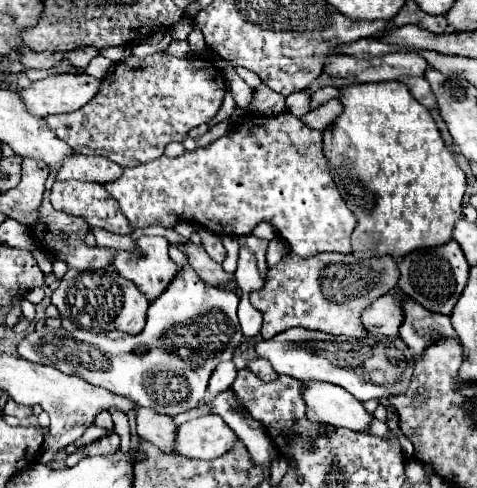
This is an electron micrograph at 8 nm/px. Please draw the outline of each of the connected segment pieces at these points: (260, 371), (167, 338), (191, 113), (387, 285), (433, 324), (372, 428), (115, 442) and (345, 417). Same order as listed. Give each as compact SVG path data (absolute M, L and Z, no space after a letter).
M254 358L254 360L248 364L248 370L252 370L252 372L254 372L260 380L264 380L264 382L272 382L272 380L278 378L278 374L276 374L274 368L270 366L270 362L264 360L264 358Z
M184 266L180 268L180 274L174 278L172 286L168 286L168 290L160 294L156 302L150 304L146 326L140 334L130 336L130 334L120 334L116 330L94 334L82 328L74 332L68 332L64 328L40 328L26 334L20 340L18 356L28 362L54 366L60 372L80 376L90 384L132 398L138 402L138 406L148 406L158 414L176 416L180 412L196 408L196 402L200 402L206 396L208 378L214 372L214 368L224 360L232 360L234 350L240 346L242 328L236 310L238 310L238 296L234 292L208 288L190 266Z
M158 52L148 58L140 58L140 62L118 64L116 70L102 82L100 94L92 98L84 108L70 112L70 114L58 114L48 116L48 126L76 152L90 154L90 156L106 156L112 162L120 162L120 166L138 166L150 160L156 160L164 154L166 144L170 142L184 142L188 132L200 124L210 122L224 100L226 84L220 74L220 70L214 68L214 64L200 62L198 58L174 58L170 54Z
M286 254L274 268L268 270L266 286L260 292L252 292L250 302L252 306L262 312L262 330L260 336L264 340L294 328L302 326L308 330L320 330L332 336L350 336L350 338L364 338L366 328L360 320L360 314L366 306L370 306L376 298L388 294L392 288L396 288L400 278L396 260L392 256L374 256L370 260L358 260L352 254L316 254L310 258L300 258L296 254Z
M410 298L404 300L404 314L406 320L400 328L400 338L410 350L414 350L414 354L424 352L424 348L444 336L456 336L450 324L450 316L428 312Z
M373 417L371 425L367 429L366 433L369 433L375 436L380 436L382 438L387 438L390 436L391 431L389 430L386 423Z
M108 432L102 438L98 438L96 442L92 442L90 446L82 446L74 454L68 454L66 466L78 464L78 460L82 460L88 454L114 454L118 448L120 448L120 436L116 432Z
M302 382L306 418L316 424L332 424L336 428L350 428L362 432L372 416L364 406L344 388L328 382Z

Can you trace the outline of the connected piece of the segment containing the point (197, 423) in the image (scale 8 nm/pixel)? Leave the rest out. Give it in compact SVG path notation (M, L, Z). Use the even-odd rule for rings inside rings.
M214 414L190 420L178 428L176 454L200 460L214 460L230 452L236 442L232 428Z

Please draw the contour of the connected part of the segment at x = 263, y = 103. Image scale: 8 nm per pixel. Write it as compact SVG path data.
M260 84L254 90L254 98L252 98L250 106L248 106L248 112L260 114L260 116L274 116L274 114L280 114L284 110L286 110L284 96L270 90L266 84Z

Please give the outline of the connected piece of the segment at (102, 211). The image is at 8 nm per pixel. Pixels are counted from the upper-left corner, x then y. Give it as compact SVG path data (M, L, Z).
M54 182L50 202L62 212L80 212L72 216L84 218L90 226L104 228L114 234L130 234L132 226L120 212L118 202L94 182Z

